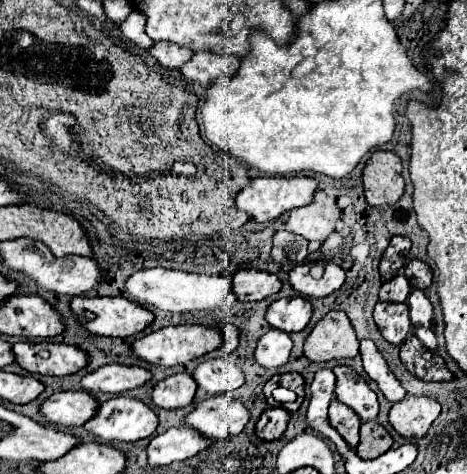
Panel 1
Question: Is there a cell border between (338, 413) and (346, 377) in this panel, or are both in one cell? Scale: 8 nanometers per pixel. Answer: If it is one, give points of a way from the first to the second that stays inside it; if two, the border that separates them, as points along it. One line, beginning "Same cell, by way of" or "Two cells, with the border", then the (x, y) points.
Two cells, with the border (335, 397), (339, 401), (341, 401), (341, 403), (344, 403), (347, 407), (350, 407), (355, 413), (357, 413), (357, 415), (362, 419), (362, 422)

